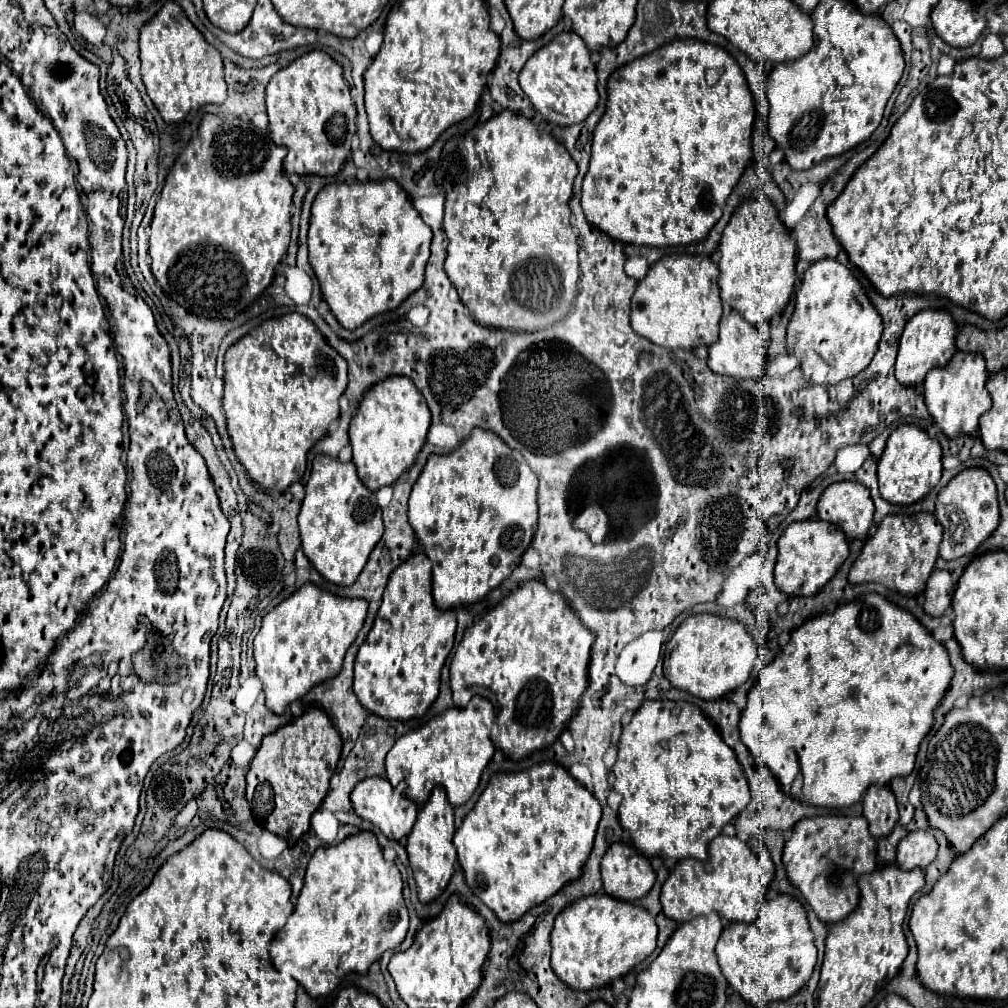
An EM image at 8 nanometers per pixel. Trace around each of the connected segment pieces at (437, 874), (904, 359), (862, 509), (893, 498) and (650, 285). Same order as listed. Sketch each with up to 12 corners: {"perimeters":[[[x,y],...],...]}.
{"perimeters":[[[442,787],[406,843],[422,903],[454,873],[454,809]],[[926,309],[900,337],[896,379],[918,385],[956,353],[950,313]],[[832,483],[818,517],[848,539],[864,539],[874,517],[870,491]],[[900,425],[878,461],[880,493],[912,505],[942,477],[942,449]],[[662,257],[632,295],[632,329],[666,349],[710,347],[718,265]]]}

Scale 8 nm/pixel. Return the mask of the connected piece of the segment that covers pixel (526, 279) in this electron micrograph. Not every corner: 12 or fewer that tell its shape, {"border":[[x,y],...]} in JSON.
{"border":[[512,111],[444,147],[444,269],[478,323],[574,307],[578,167]]}

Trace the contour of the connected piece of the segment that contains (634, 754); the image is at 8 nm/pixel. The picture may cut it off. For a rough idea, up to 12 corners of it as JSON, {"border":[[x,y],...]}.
{"border":[[644,701],[612,767],[646,857],[708,861],[750,801],[688,701]]}

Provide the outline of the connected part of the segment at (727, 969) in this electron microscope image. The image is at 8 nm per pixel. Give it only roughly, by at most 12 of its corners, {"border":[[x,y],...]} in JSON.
{"border":[[770,899],[716,943],[728,983],[752,1006],[786,1001],[810,979],[806,911]]}

